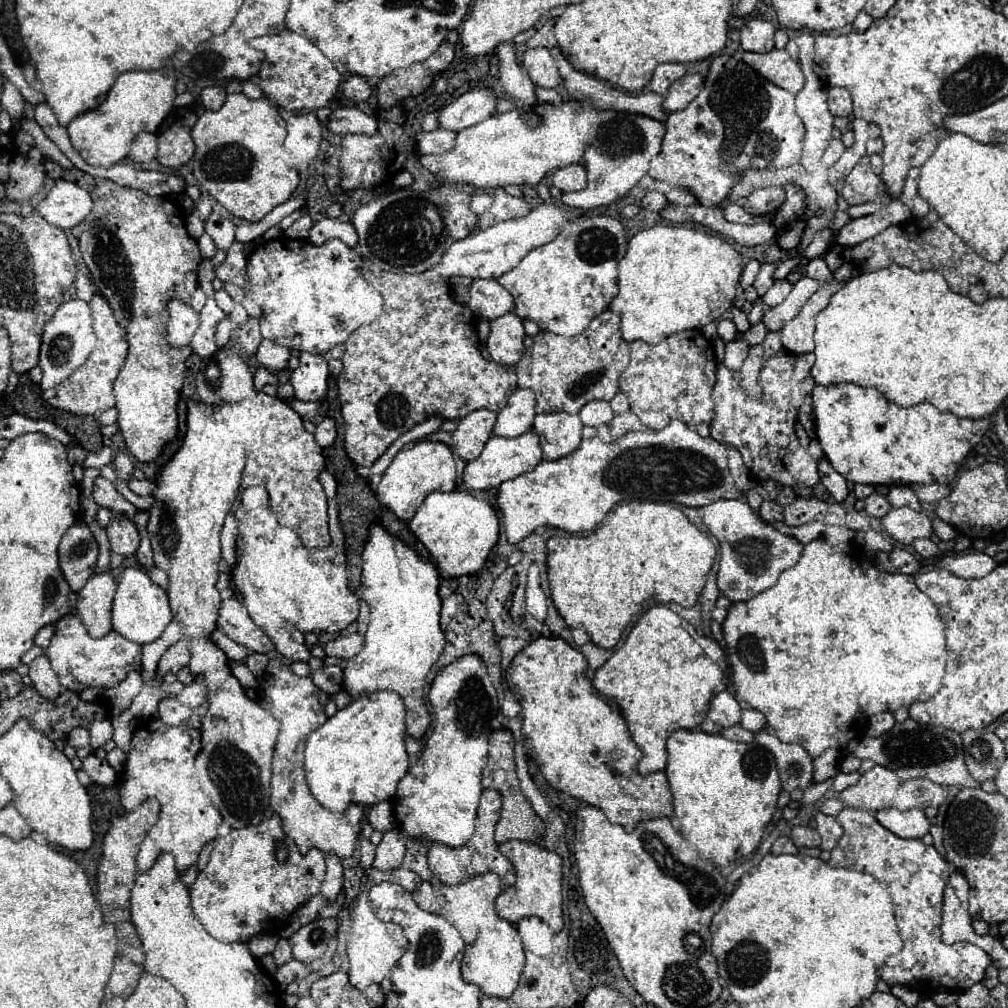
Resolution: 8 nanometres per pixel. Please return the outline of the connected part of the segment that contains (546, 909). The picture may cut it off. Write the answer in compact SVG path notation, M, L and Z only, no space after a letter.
M506 841L500 845L500 851L514 863L516 867L516 883L506 887L496 899L496 913L510 923L518 923L526 917L538 917L550 925L552 931L562 929L562 857L556 851L542 849L536 843L526 841Z

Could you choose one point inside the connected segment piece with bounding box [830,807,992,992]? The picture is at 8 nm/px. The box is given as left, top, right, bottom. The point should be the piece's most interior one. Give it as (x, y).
(915, 873)

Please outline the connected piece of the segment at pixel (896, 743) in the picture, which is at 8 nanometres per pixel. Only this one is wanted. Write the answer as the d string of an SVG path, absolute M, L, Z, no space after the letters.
M906 719L902 723L896 723L894 729L880 735L878 739L866 737L860 741L850 741L848 749L858 759L872 759L874 763L880 763L880 765L892 769L894 773L898 773L898 777L902 781L908 781L914 777L928 777L940 785L980 787L980 783L966 769L960 733L948 731L944 727L924 725L924 723L916 723L912 719Z

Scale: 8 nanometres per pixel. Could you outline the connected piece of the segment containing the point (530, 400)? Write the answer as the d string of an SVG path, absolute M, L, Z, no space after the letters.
M516 389L506 407L498 413L498 421L494 425L494 435L502 437L518 437L534 425L536 417L536 395L530 389Z

